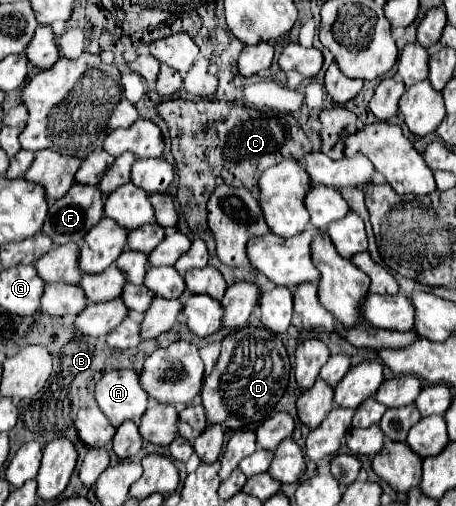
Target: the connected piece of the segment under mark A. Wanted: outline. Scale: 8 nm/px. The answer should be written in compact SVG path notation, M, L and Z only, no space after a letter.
M133 370L103 374L95 386L95 400L115 428L125 420L141 418L147 408L147 394L139 386L139 376Z

